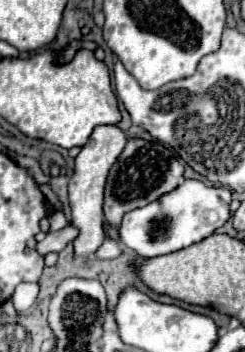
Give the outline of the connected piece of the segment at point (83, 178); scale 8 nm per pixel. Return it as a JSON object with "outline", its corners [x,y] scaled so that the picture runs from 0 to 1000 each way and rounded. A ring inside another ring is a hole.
{"outline":[[[404,358],[396,369],[380,369],[363,403],[331,420],[322,443],[306,449],[306,489],[282,511],[282,585],[290,585],[290,636],[322,653],[322,670],[298,682],[314,727],[355,733],[429,682],[420,591],[412,591],[420,585],[429,506],[445,494],[445,477],[486,449],[494,426],[510,420],[510,403],[518,403],[518,392],[486,369],[486,358]]]}

